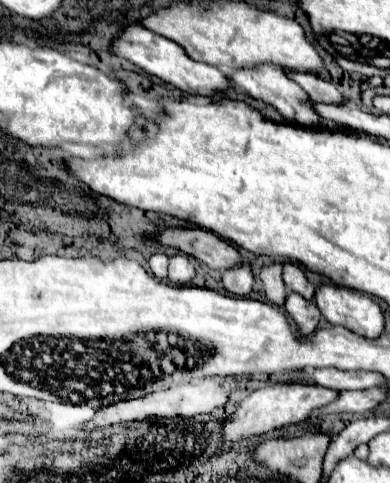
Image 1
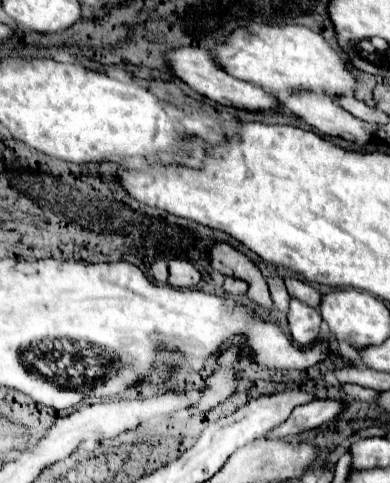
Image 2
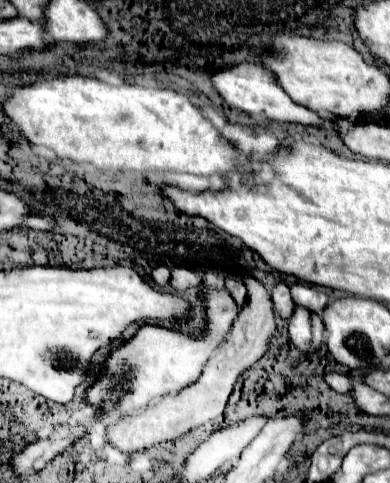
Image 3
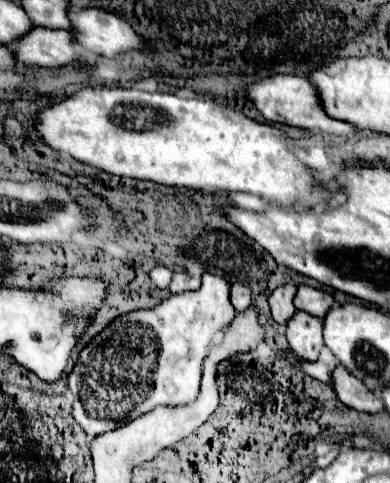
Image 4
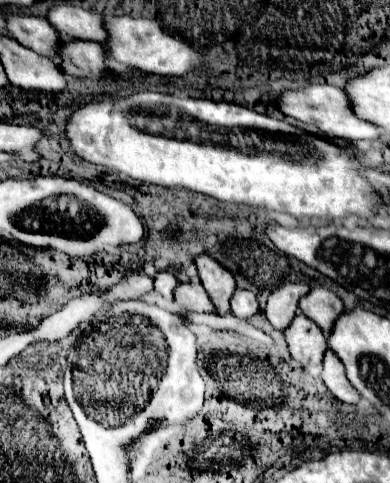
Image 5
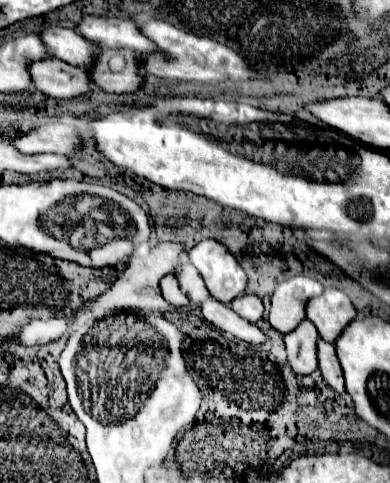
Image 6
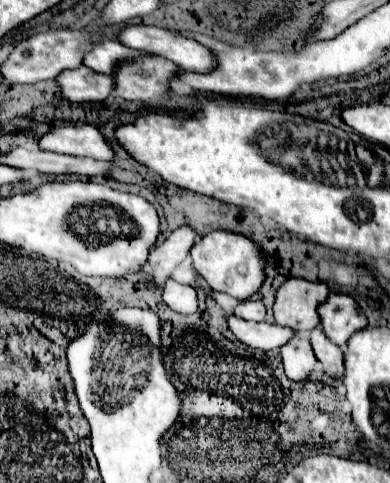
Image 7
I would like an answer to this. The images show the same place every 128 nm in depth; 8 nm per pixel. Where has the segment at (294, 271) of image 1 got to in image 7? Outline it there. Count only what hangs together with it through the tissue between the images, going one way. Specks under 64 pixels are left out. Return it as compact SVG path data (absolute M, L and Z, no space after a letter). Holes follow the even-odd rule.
M330 292L328 300L318 306L318 314L322 318L326 336L340 348L348 344L352 334L368 326L364 312L358 308L354 298L350 298L348 294Z

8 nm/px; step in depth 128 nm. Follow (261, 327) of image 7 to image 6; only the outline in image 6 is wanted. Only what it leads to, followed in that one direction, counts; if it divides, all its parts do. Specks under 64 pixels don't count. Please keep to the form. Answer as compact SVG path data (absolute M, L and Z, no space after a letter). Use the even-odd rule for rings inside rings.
M214 298L206 299L200 308L203 317L216 328L220 328L248 344L264 344L268 340L268 336L258 328L258 324L250 324L248 320L240 318L236 312L232 312L228 306L220 304Z

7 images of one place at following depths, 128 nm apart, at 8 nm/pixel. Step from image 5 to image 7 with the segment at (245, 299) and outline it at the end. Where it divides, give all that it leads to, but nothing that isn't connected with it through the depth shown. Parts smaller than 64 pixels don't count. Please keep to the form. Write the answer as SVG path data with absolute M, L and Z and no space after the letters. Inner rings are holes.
M244 300L236 306L234 310L236 316L244 318L244 320L256 320L256 322L262 322L266 318L266 308L262 302L252 302L252 300Z

